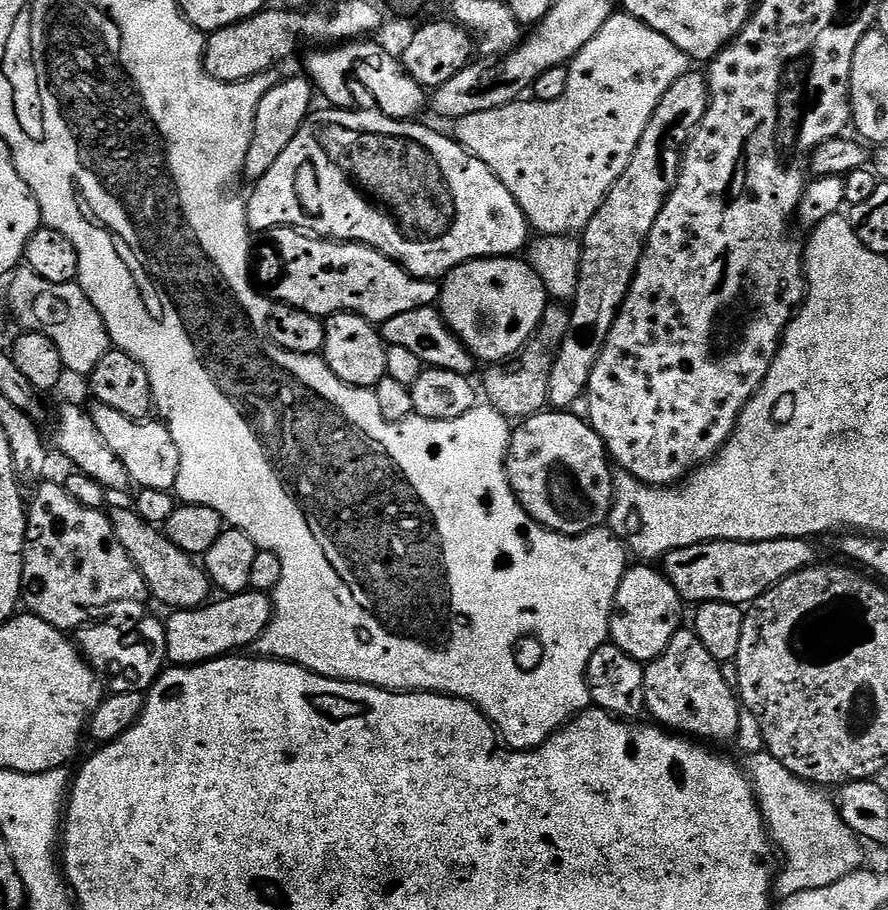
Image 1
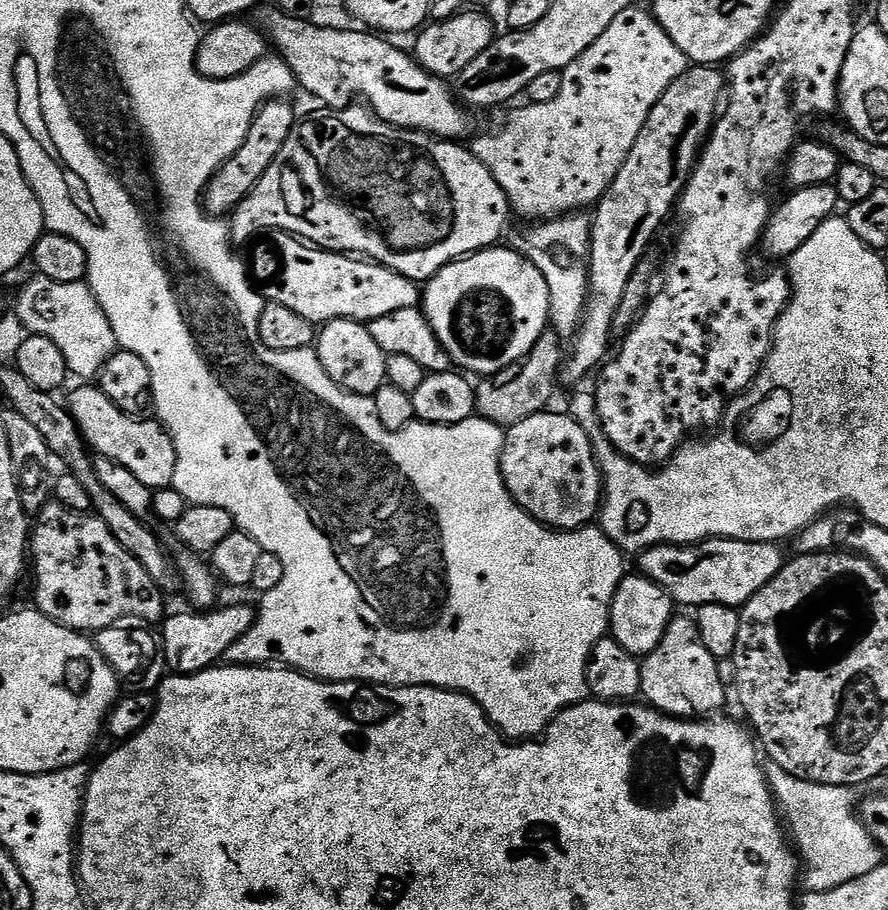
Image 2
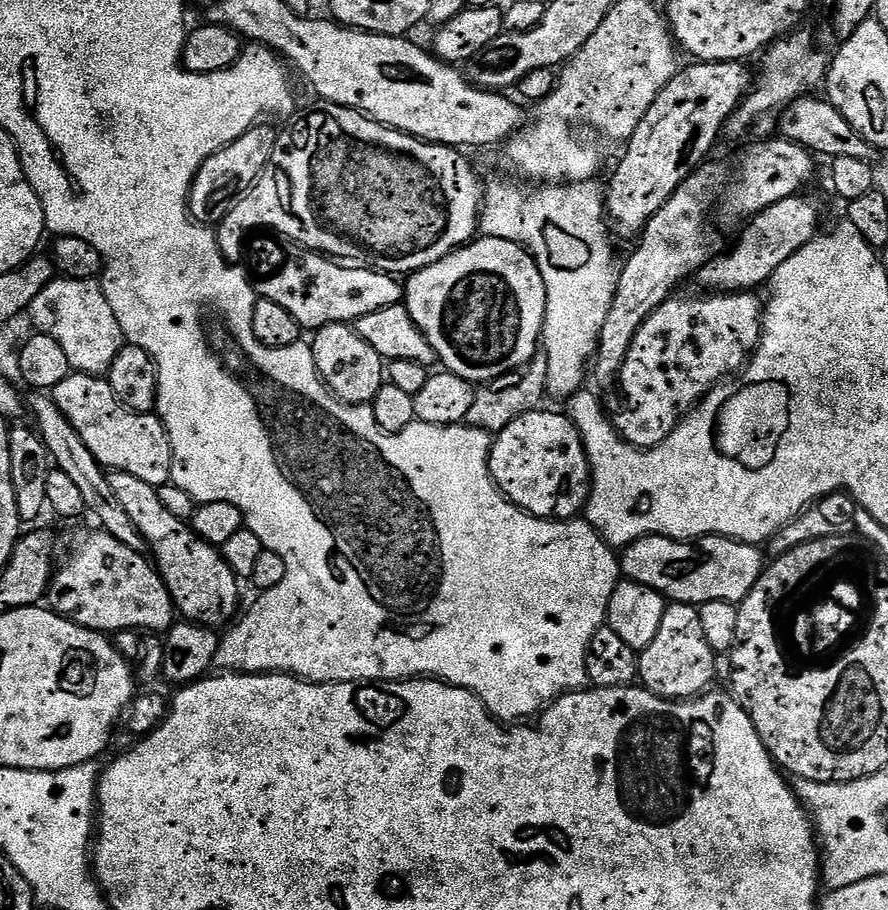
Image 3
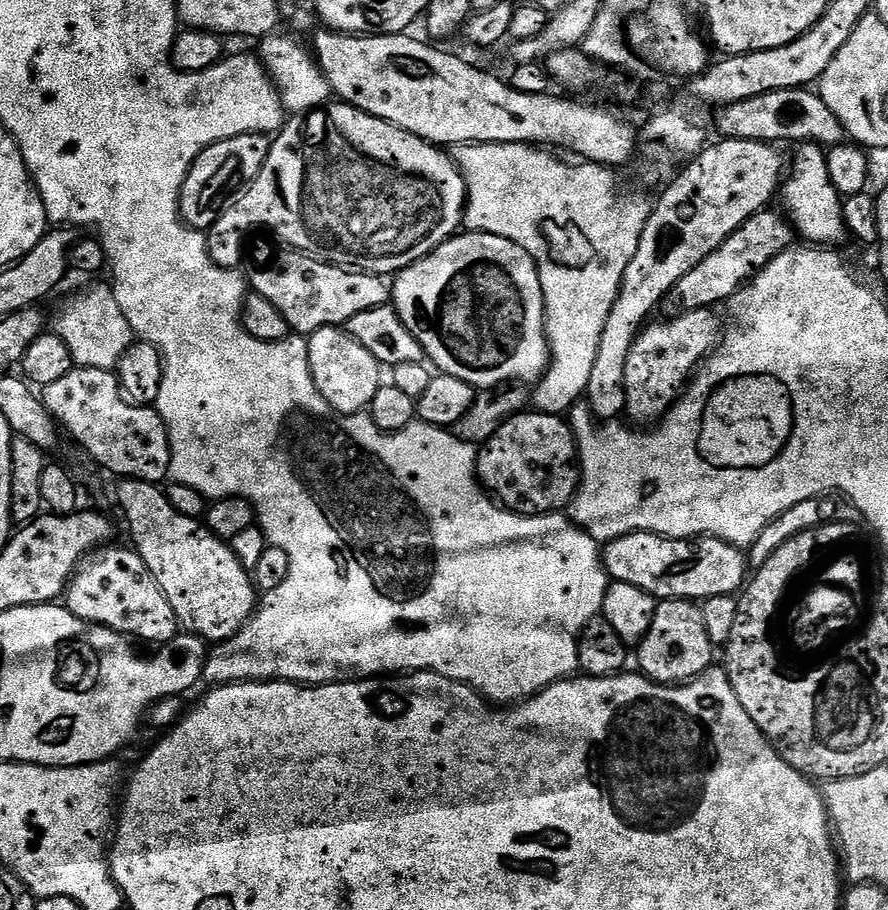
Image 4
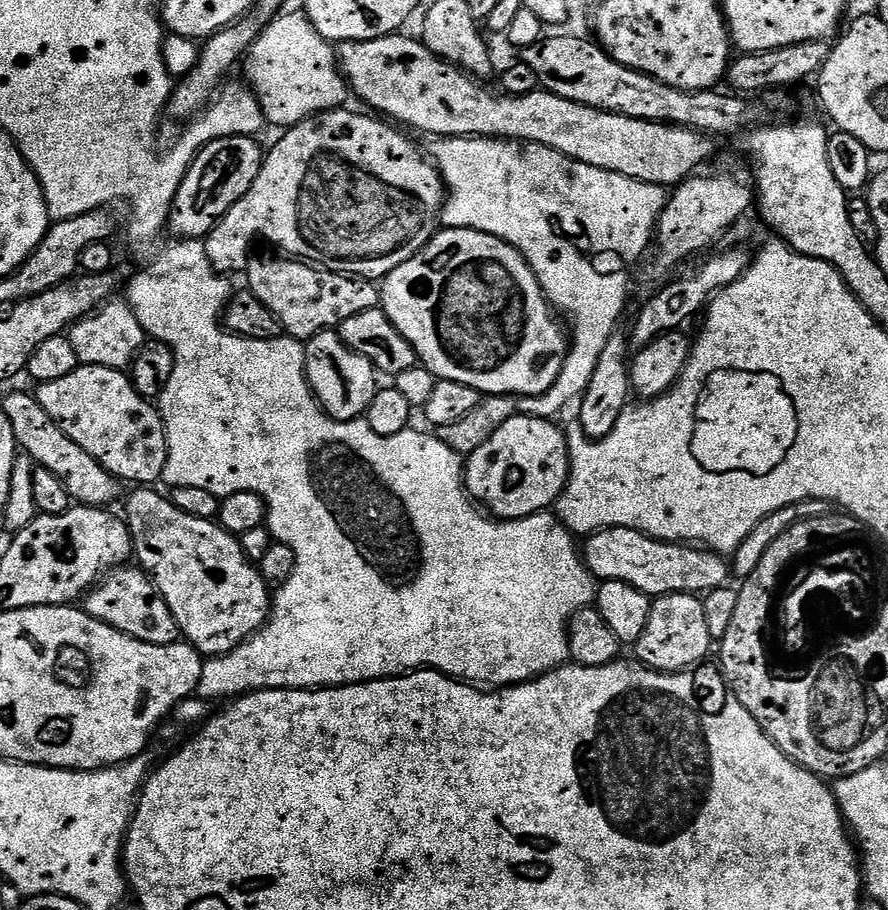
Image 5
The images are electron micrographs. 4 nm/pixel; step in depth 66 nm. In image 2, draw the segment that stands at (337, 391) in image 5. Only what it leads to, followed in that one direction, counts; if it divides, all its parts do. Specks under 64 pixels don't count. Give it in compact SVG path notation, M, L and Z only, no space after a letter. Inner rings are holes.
M329 320L319 329L314 347L326 374L338 386L359 396L375 397L377 390L387 381L388 353L374 342L367 323L358 320Z

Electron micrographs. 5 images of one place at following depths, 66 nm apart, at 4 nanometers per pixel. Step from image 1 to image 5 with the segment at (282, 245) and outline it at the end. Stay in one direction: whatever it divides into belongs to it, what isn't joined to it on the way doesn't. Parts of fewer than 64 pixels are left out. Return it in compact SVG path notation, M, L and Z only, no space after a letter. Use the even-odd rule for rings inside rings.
M260 256L249 259L246 269L248 276L247 291L253 292L278 318L281 329L293 340L307 342L319 332L339 329L346 318L362 310L381 307L380 288L371 280L362 280L355 276L343 276L340 272L326 272L303 260Z

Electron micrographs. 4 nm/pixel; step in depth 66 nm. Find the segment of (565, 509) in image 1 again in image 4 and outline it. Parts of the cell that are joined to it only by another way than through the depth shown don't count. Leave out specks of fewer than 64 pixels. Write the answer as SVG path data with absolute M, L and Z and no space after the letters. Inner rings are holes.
M525 410L516 416L511 416L505 424L500 425L498 431L479 449L476 457L476 475L481 485L483 485L503 507L507 508L510 512L517 512L519 516L556 514L561 510L567 509L569 505L571 505L572 499L576 497L576 488L580 484L580 454L576 450L576 436L572 433L572 425L568 423L567 419L561 418L559 415L552 415L535 410Z

